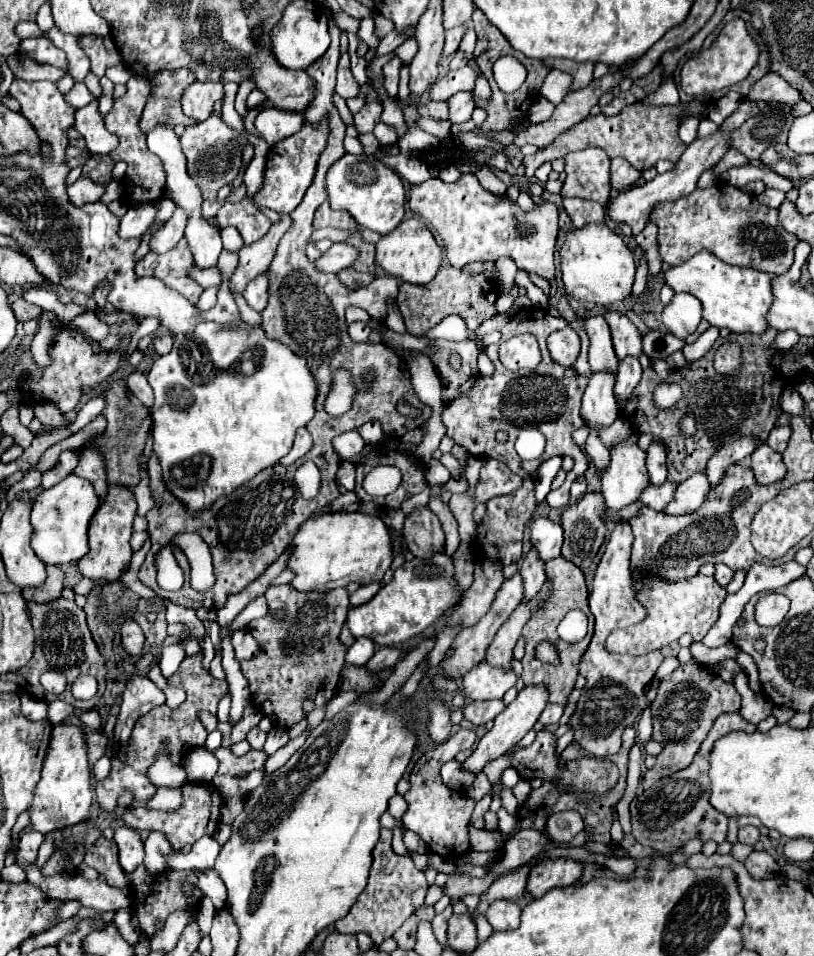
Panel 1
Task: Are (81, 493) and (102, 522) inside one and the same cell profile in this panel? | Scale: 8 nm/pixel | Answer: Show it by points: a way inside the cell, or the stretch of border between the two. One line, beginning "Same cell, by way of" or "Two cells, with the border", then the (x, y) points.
Two cells, with the border (77, 562), (79, 562), (89, 552), (89, 523), (90, 520), (92, 520), (93, 515), (96, 513), (98, 506), (100, 505), (100, 500)

